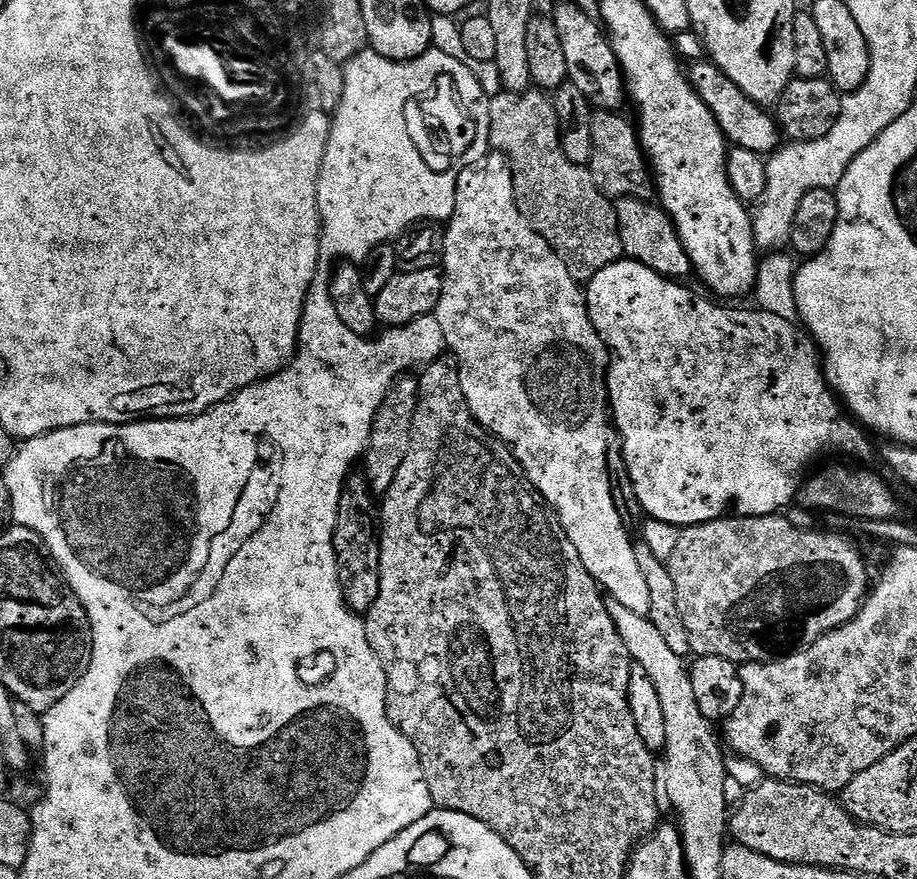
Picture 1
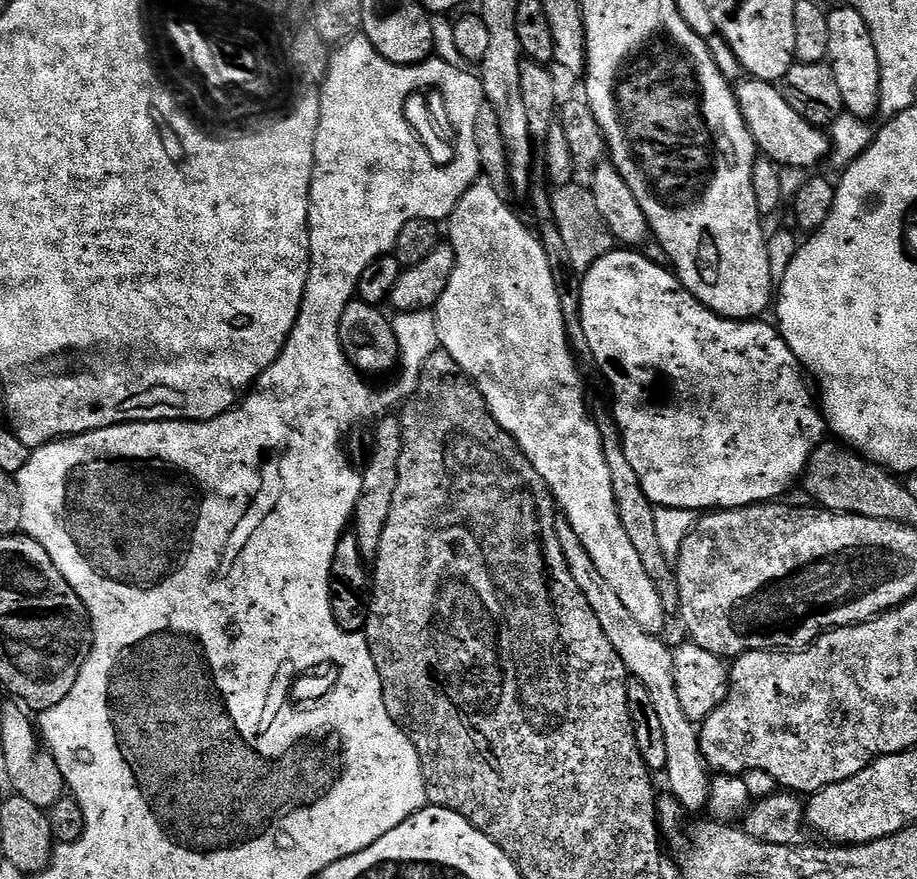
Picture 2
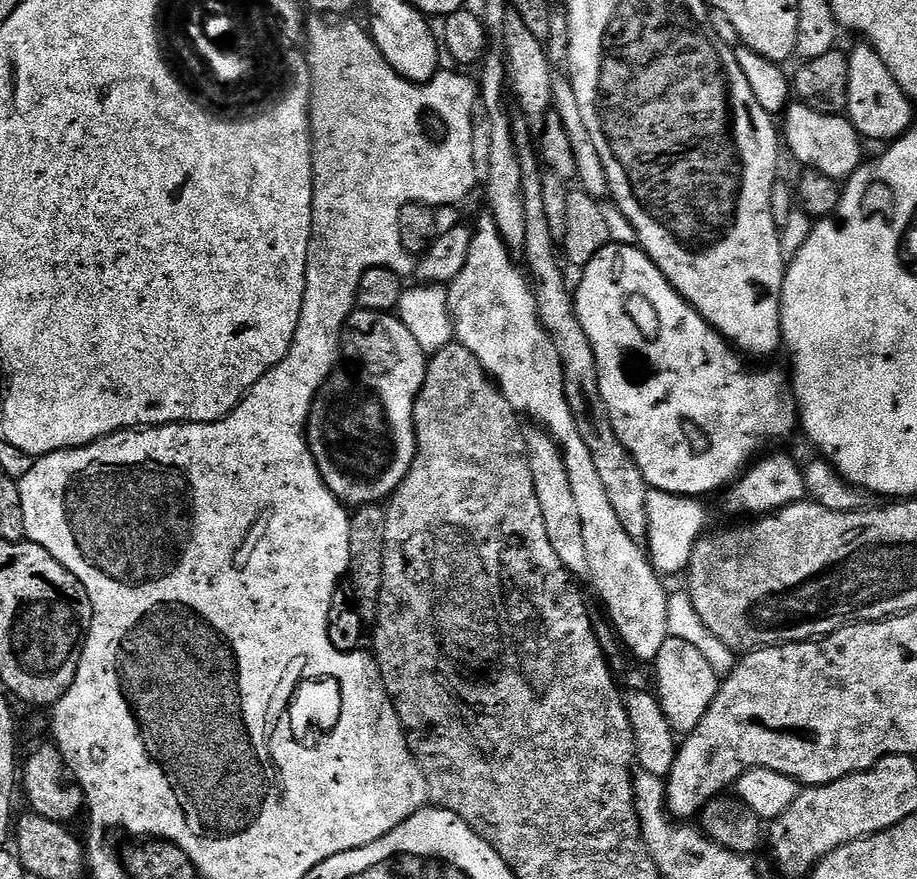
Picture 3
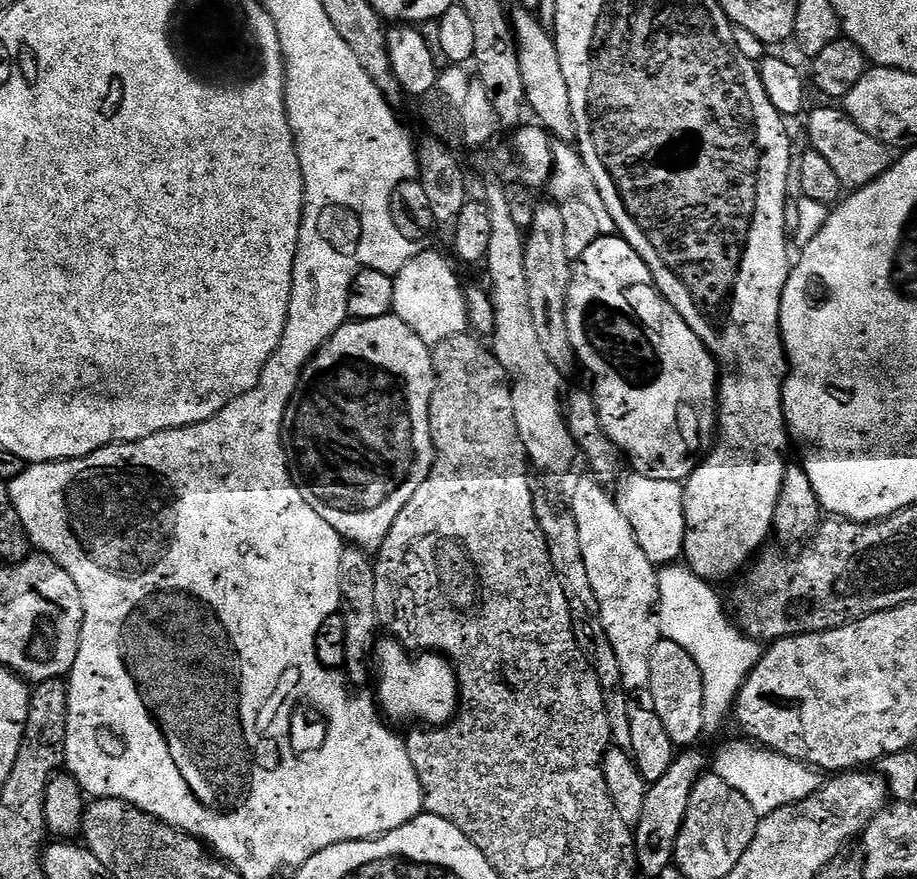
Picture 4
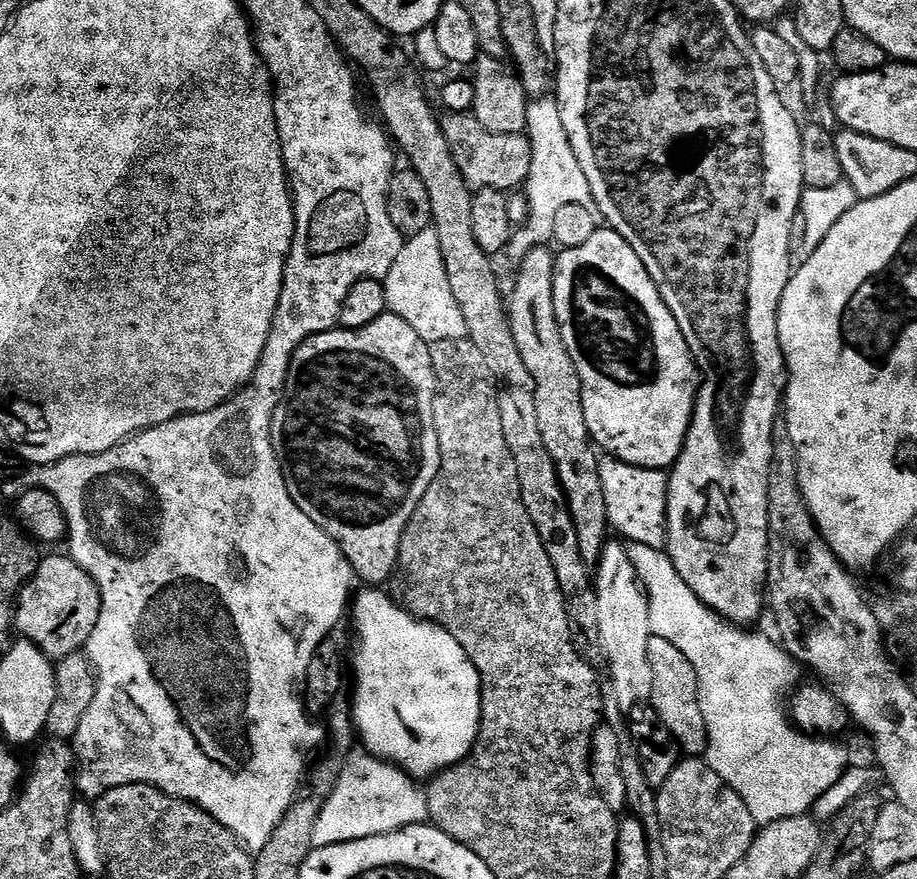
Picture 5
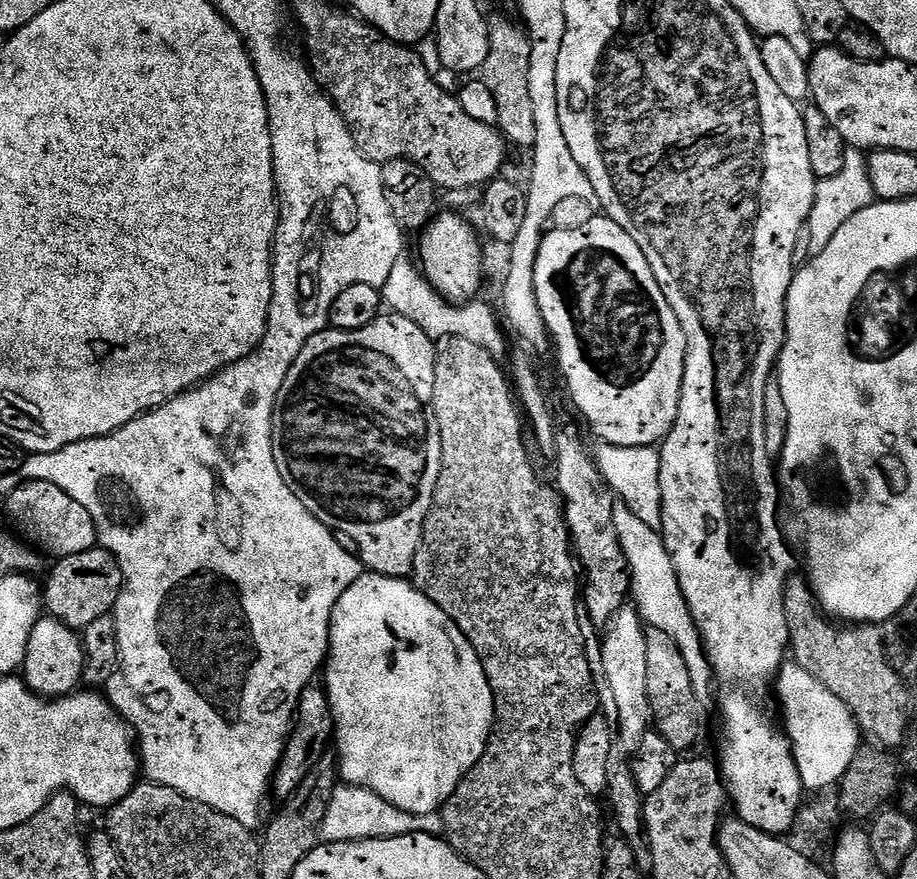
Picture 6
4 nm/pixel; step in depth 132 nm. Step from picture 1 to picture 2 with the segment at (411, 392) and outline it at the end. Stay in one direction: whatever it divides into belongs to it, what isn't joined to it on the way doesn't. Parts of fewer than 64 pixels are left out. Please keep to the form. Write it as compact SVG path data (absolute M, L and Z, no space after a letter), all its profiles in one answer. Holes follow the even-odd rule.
M383 415L374 427L376 427L374 446L366 468L361 471L362 488L359 491L352 520L352 531L358 538L359 549L366 560L375 559L378 546L381 545L382 533L386 528L387 519L390 516L390 506L394 500L394 491L398 486L398 465L402 454L401 422L397 415Z

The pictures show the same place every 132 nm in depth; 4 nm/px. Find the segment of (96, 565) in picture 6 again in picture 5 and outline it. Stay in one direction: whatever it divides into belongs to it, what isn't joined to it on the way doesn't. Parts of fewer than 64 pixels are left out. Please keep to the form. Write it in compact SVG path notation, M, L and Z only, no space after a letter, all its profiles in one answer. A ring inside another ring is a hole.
M71 555L48 556L40 561L38 570L30 577L14 601L14 628L23 639L37 644L48 659L59 662L70 654L81 651L87 645L90 634L98 626L100 613L100 587L92 581L92 576L73 562Z

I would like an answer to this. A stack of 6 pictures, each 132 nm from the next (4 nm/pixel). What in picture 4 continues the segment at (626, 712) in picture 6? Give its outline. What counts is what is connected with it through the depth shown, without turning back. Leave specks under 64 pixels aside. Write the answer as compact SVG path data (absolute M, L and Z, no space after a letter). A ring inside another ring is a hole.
M584 474L573 486L570 511L578 526L578 538L582 538L582 558L586 558L594 598L600 603L606 638L610 638L610 646L618 654L618 666L622 666L623 691L632 694L635 688L647 689L650 654L654 654L654 646L662 638L657 612L660 594L657 565L642 554L636 532L626 522L613 493L591 475Z

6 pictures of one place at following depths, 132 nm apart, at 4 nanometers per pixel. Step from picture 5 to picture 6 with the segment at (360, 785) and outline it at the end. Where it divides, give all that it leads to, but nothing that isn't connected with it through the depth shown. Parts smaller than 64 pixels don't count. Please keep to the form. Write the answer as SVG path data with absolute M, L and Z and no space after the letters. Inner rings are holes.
M338 786L326 808L320 839L325 844L349 844L351 840L382 840L386 836L409 836L411 832L424 832L427 836L440 836L444 830L443 815L415 816L390 806L368 788Z

